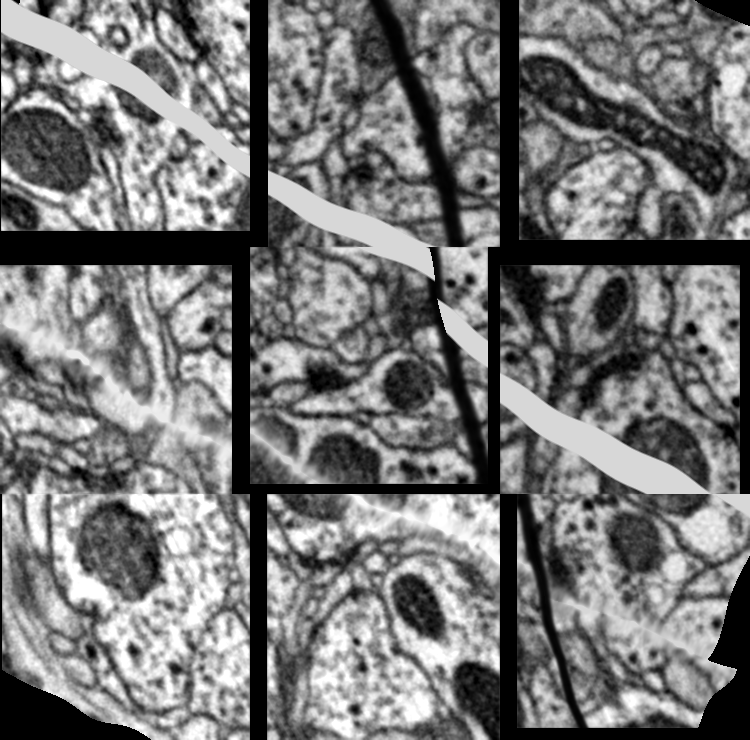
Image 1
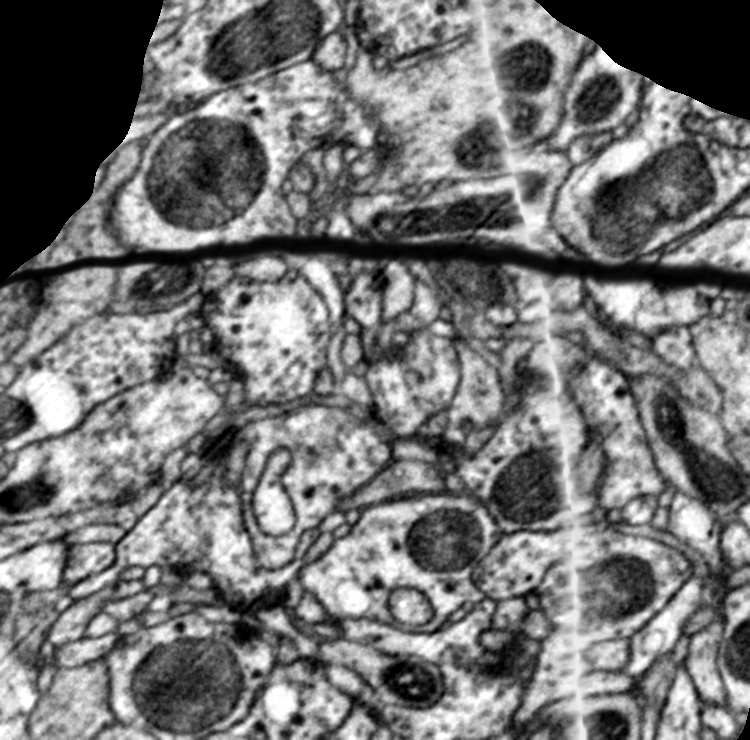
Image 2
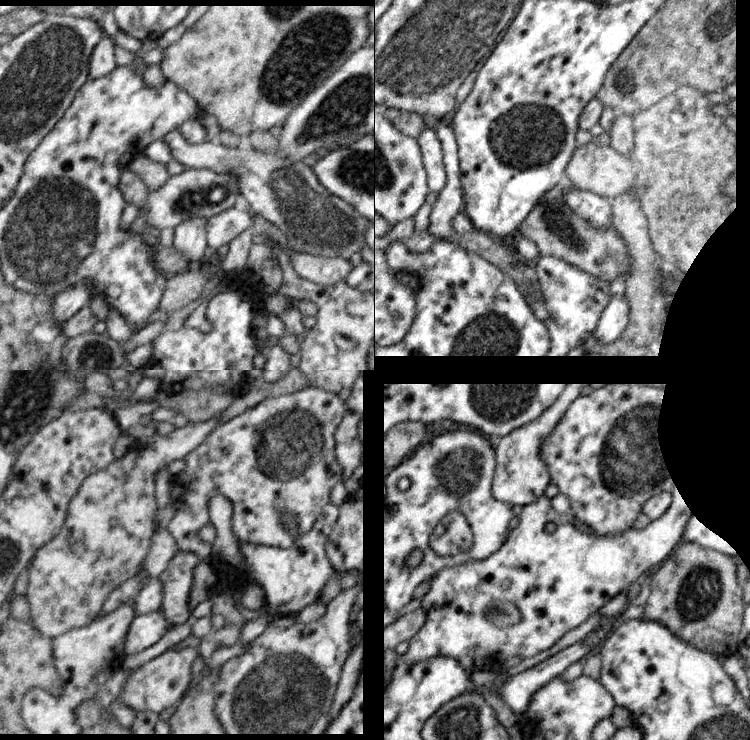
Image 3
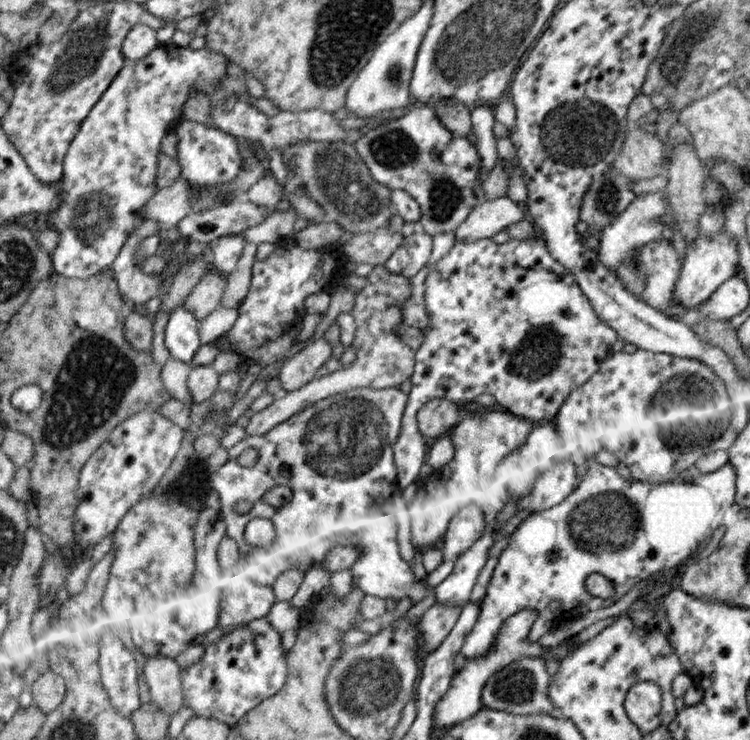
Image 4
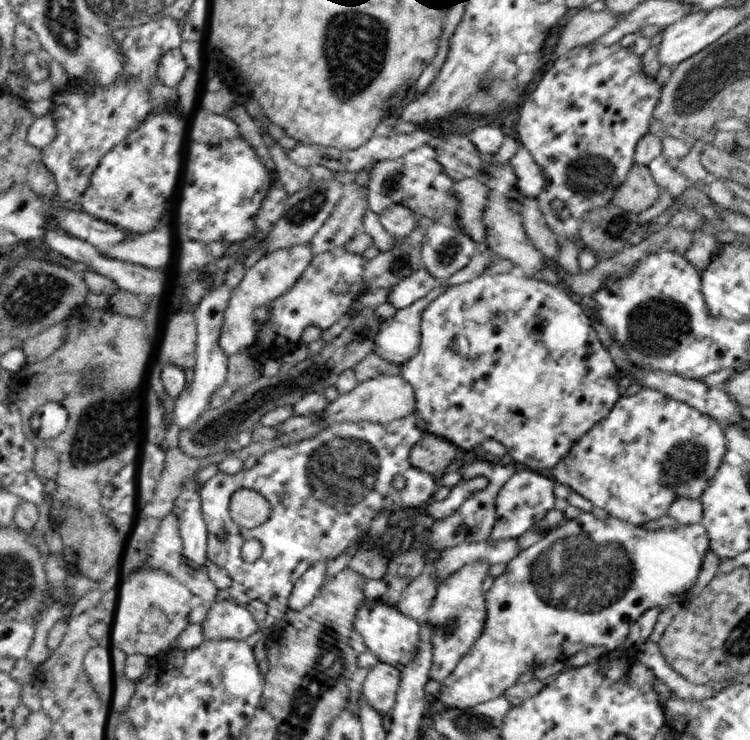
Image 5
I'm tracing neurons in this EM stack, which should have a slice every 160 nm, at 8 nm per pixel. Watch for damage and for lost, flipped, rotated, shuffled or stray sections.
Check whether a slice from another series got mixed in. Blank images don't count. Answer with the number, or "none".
none

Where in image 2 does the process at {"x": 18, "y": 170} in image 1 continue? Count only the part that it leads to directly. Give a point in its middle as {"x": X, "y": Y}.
{"x": 607, "y": 87}

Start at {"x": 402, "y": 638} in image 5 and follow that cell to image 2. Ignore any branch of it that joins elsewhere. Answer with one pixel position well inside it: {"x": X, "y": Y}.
{"x": 206, "y": 524}

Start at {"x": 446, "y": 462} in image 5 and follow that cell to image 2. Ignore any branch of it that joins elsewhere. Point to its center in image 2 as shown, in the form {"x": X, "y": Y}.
{"x": 400, "y": 479}

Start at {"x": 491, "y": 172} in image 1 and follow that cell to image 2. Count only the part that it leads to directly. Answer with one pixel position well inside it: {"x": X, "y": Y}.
{"x": 530, "y": 475}

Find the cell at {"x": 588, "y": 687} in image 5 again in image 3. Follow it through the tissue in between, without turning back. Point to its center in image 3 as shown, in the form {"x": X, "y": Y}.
{"x": 563, "y": 714}

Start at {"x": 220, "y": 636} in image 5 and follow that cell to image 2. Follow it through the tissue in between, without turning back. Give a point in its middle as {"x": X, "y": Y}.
{"x": 85, "y": 562}

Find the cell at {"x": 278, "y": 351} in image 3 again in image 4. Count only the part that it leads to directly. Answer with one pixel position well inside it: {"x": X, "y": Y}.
{"x": 300, "y": 370}

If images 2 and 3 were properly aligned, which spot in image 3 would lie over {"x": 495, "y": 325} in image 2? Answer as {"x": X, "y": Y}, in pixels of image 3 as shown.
{"x": 380, "y": 240}

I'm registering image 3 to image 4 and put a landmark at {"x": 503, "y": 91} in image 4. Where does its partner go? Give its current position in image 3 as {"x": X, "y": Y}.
{"x": 453, "y": 94}

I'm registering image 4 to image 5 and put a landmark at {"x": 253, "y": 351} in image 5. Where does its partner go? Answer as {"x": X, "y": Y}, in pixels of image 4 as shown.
{"x": 264, "y": 321}

